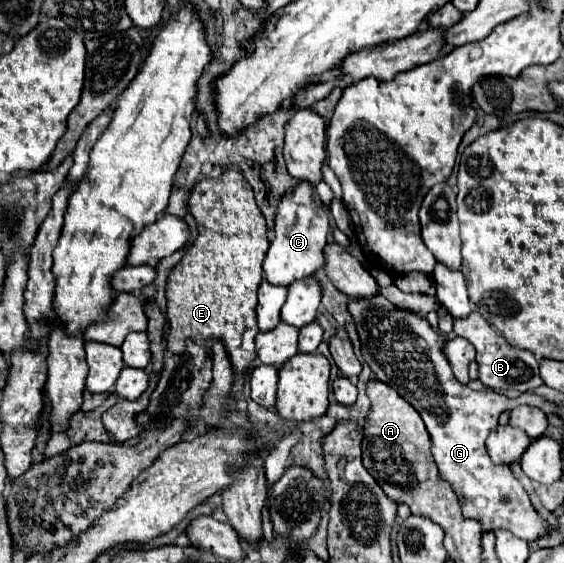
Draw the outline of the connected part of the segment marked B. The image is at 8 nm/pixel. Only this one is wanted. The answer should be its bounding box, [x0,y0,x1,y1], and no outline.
[453,312,543,392]

